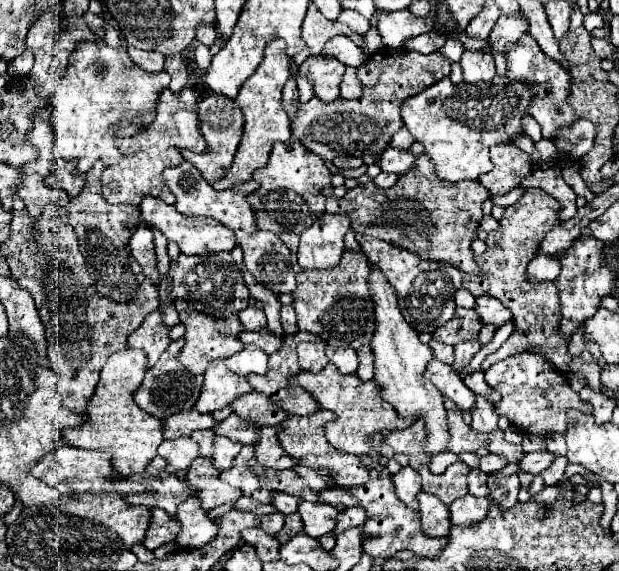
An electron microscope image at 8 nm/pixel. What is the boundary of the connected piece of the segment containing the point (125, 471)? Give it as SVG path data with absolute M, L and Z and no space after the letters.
M127 348L111 354L101 370L99 384L95 386L95 392L87 402L85 422L79 428L69 428L65 432L67 444L73 448L103 450L113 454L111 458L113 472L121 476L143 472L145 466L157 456L157 446L163 442L161 420L141 410L133 400L133 392L141 384L145 370L147 370L147 356L141 350Z

